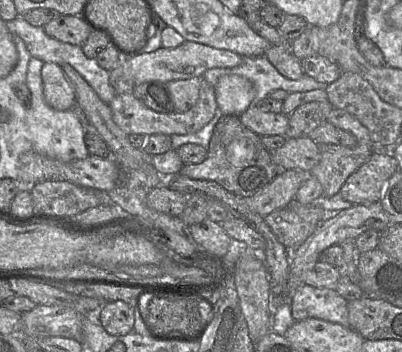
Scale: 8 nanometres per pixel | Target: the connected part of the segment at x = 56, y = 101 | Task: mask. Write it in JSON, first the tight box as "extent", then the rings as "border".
{"extent":[41,62,74,111],"border":[[[45,62],[41,77],[44,99],[50,107],[58,111],[74,108],[74,89],[59,64]]]}

